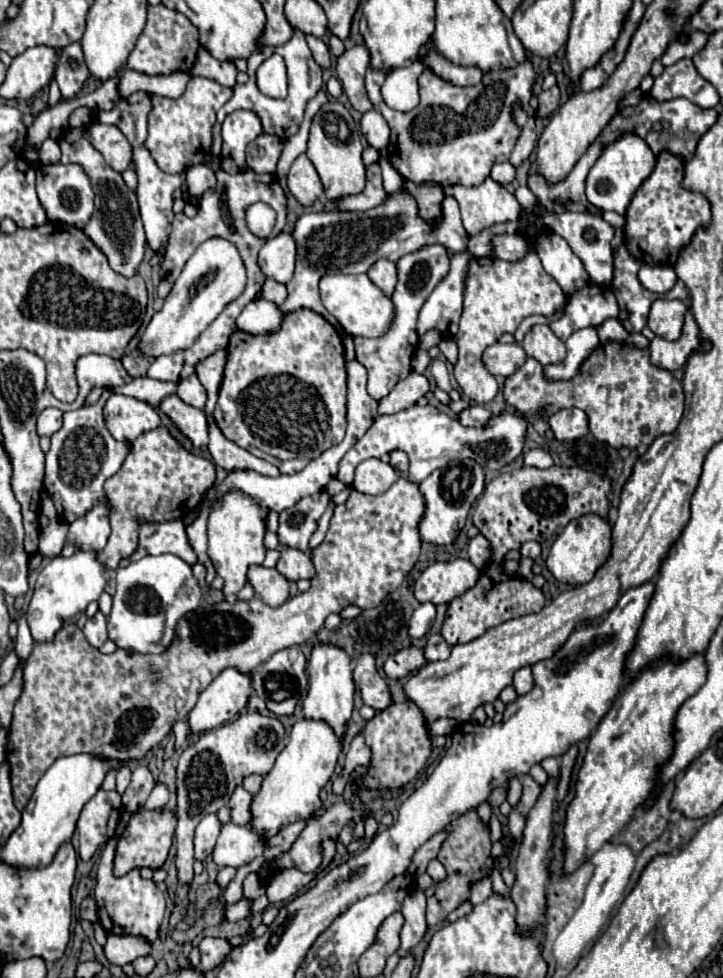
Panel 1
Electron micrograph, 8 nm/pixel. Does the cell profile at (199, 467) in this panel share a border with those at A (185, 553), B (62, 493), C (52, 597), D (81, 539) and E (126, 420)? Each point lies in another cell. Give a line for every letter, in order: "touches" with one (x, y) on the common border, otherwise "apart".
A: touches (149, 522)
B: touches (113, 473)
C: touches (102, 564)
D: touches (110, 530)
E: touches (145, 432)

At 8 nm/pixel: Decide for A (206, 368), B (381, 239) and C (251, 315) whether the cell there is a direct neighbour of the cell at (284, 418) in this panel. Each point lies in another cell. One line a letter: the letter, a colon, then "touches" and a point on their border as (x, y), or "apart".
A: touches (221, 382)
B: touches (319, 314)
C: touches (262, 334)

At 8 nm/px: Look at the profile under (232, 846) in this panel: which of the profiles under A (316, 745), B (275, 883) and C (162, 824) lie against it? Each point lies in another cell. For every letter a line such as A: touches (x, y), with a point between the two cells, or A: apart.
A: touches (256, 833)
B: apart
C: apart

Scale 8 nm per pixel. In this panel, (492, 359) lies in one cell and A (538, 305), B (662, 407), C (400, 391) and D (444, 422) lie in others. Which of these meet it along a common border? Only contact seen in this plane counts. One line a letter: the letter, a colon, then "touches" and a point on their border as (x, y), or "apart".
A: touches (483, 361)
B: touches (517, 369)
C: apart
D: apart

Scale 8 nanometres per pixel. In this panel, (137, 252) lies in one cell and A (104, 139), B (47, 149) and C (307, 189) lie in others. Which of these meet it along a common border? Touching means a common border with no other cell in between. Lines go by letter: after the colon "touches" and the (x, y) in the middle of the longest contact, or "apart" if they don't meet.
A: touches (100, 152)
B: touches (60, 149)
C: apart

